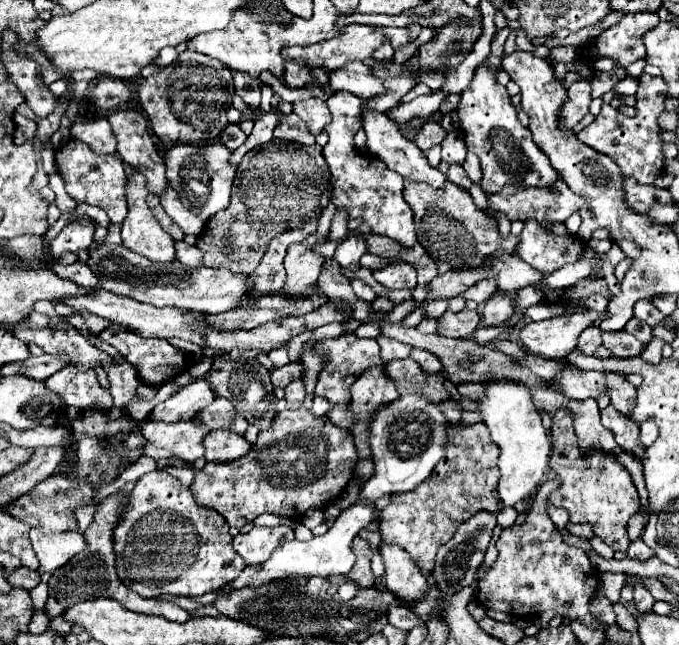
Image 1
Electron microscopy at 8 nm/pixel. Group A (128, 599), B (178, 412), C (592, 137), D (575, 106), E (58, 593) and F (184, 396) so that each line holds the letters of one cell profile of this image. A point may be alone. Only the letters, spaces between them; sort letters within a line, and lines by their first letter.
A E
B F
C
D

